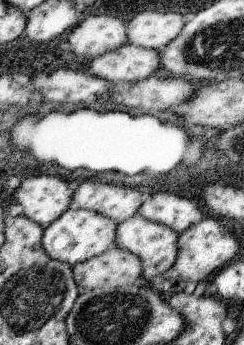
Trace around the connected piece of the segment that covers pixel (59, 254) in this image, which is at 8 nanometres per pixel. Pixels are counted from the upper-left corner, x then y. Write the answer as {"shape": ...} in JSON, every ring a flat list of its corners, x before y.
{"shape":[[65,210,61,214,61,218,57,218,47,228,43,228,41,246,51,260,63,262,73,268,73,266,109,250,109,246,113,246,113,242,115,242,115,230,117,230,117,222,113,222,101,214,87,212,87,210]]}

